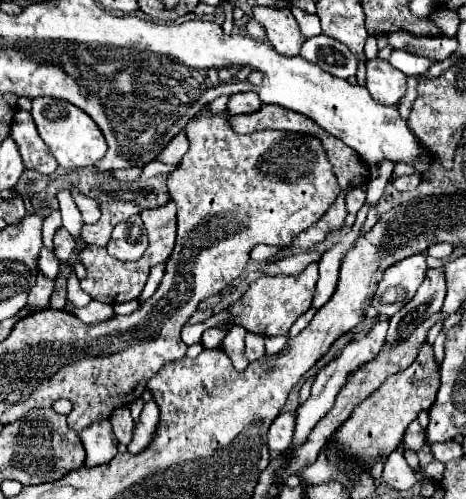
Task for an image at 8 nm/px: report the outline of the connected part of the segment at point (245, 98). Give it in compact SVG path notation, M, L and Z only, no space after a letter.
M248 91L248 93L236 93L230 97L228 101L228 111L232 115L246 115L246 113L254 113L262 107L262 101L258 99L258 93Z

